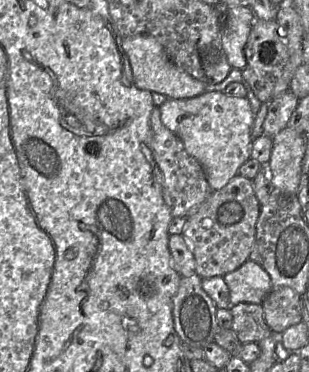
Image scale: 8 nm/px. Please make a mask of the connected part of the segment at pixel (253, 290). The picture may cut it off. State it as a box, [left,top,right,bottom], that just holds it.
[223,259,273,305]

